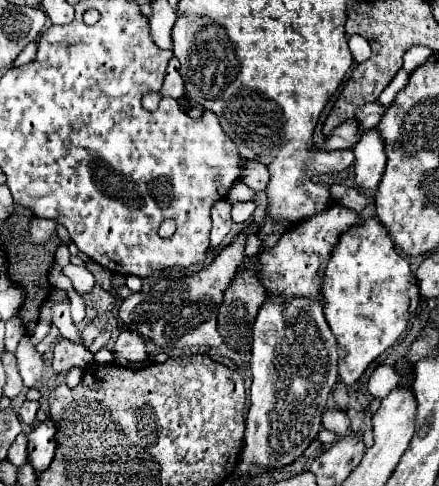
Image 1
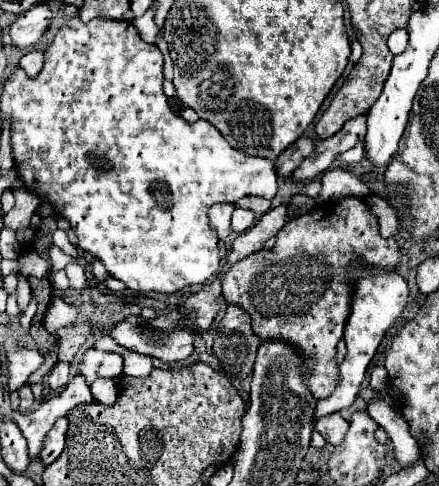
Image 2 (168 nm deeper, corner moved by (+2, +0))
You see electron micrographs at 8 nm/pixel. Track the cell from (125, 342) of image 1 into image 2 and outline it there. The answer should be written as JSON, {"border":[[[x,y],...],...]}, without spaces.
{"border":[[[88,349],[80,361],[78,371],[86,377],[88,385],[96,377],[116,379],[122,375],[122,357],[118,353],[106,353],[98,349]]]}

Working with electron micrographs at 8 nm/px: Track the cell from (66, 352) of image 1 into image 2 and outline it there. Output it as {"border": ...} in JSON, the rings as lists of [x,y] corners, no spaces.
{"border":[[[58,361],[58,363],[52,367],[50,375],[48,375],[48,385],[50,385],[50,389],[60,389],[60,387],[64,387],[64,385],[68,383],[68,377],[70,377],[70,363],[68,363],[68,361]]]}

